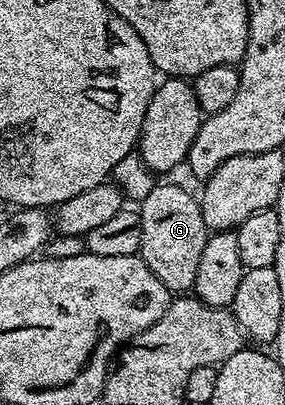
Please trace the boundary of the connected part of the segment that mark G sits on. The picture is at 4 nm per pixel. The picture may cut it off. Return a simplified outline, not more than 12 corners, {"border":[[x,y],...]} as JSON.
{"border":[[181,185],[139,202],[139,256],[185,295],[211,231]]}

